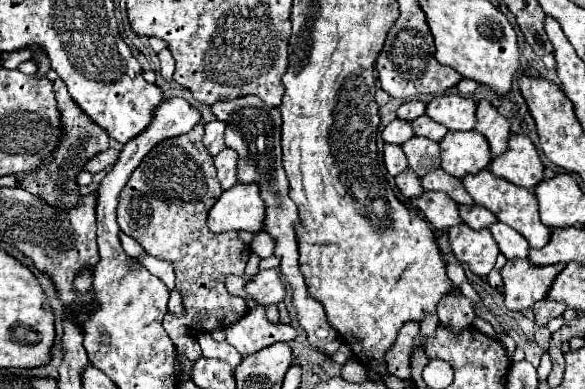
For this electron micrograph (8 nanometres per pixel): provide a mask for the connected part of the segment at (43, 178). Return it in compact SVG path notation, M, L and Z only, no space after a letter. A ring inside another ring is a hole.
M62 81L54 83L54 91L56 91L56 101L62 113L62 123L64 123L64 137L58 145L58 151L54 155L54 161L44 165L40 171L30 173L30 175L18 175L20 177L20 187L30 191L32 195L40 195L42 199L46 199L46 203L54 203L56 209L58 207L72 207L74 203L78 203L80 199L80 191L76 185L76 175L82 171L82 167L86 165L88 159L92 159L94 155L98 155L100 151L108 149L108 135L102 127L98 127L78 105L76 101L70 97L70 93L60 89L60 85L64 85Z

